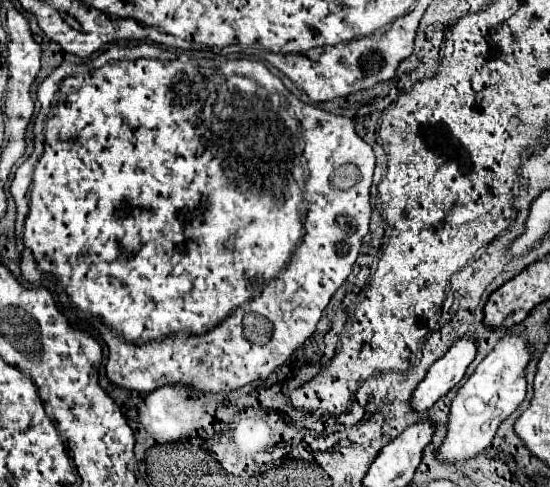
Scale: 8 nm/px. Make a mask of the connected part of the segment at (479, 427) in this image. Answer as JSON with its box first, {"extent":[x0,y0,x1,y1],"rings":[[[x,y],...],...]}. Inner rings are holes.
{"extent":[438,333,532,465],"rings":[[[506,333],[494,345],[494,349],[486,355],[486,359],[480,361],[476,371],[466,379],[466,383],[458,389],[452,401],[448,435],[438,447],[440,461],[456,465],[466,459],[472,459],[490,445],[498,425],[524,401],[526,377],[522,371],[526,369],[530,359],[532,351],[526,333]]]}

